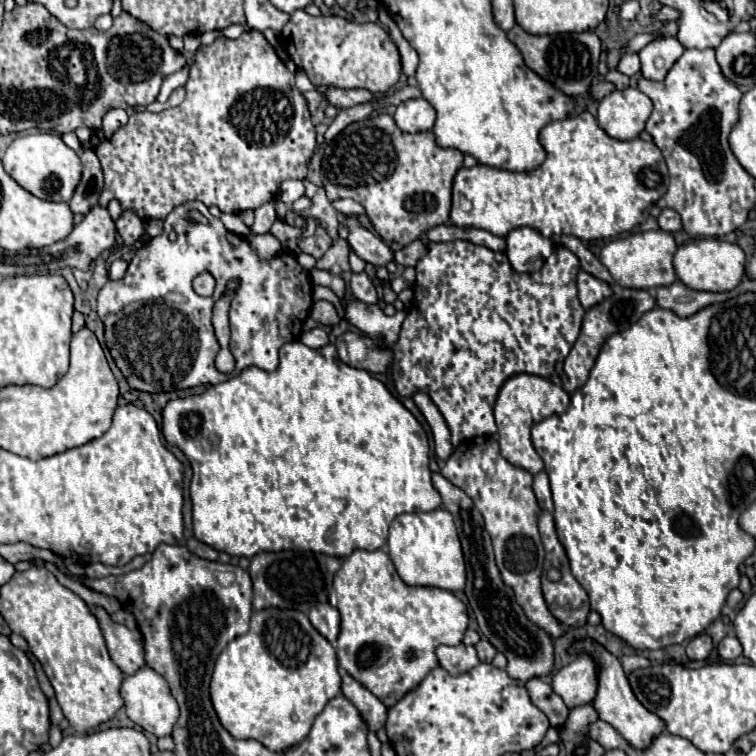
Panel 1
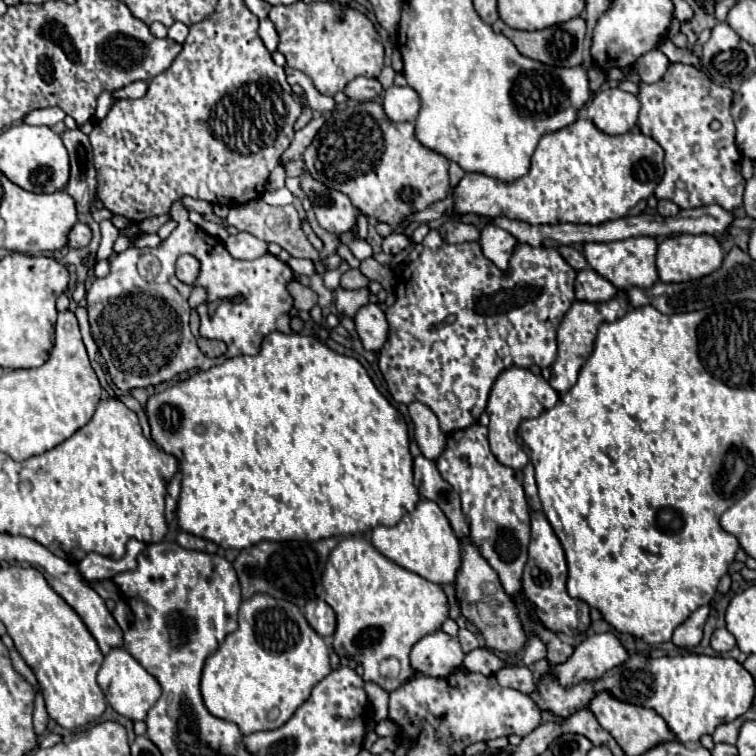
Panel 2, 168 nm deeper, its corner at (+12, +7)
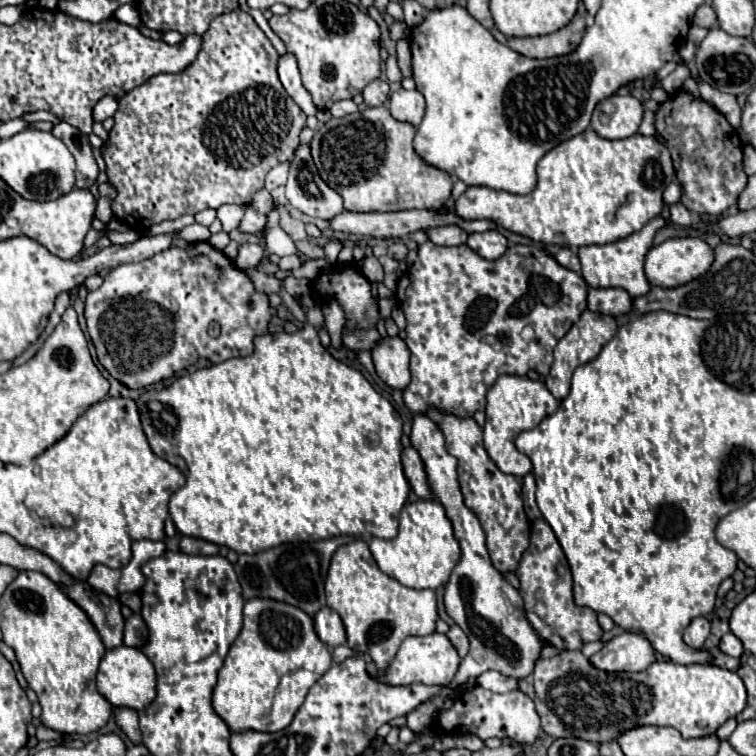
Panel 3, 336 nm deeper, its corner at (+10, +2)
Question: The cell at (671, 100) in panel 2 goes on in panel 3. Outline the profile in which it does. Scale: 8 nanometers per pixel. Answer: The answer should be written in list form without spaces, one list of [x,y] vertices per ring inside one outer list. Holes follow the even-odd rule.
[[[682,90],[668,96],[668,102],[660,104],[656,112],[656,132],[660,142],[670,150],[674,160],[674,170],[678,184],[682,188],[682,204],[696,214],[708,212],[708,214],[722,214],[726,208],[738,202],[740,192],[744,190],[748,176],[742,168],[742,142],[734,128],[726,122],[726,118],[712,108],[704,100],[696,100],[692,94],[686,94]]]

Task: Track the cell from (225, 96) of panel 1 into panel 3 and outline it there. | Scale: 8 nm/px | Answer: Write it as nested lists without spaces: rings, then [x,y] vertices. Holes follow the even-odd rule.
[[[242,10],[222,14],[212,20],[202,38],[202,50],[186,70],[152,76],[118,102],[110,146],[104,148],[102,156],[108,182],[118,192],[112,204],[114,216],[136,232],[204,208],[250,204],[252,194],[264,186],[268,170],[290,160],[300,144],[306,114],[282,88],[276,72],[278,54],[254,18]]]

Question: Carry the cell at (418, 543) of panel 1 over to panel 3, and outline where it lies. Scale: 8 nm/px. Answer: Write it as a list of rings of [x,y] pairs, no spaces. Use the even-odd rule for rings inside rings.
[[[434,500],[406,502],[400,510],[398,536],[392,540],[372,538],[370,550],[382,572],[396,578],[408,588],[430,588],[446,584],[452,568],[460,560],[460,546],[452,534],[452,524],[446,518],[442,504]]]

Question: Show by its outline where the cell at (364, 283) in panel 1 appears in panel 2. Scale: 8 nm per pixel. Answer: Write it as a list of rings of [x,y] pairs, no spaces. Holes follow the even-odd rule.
[[[338,287],[334,291],[338,313],[342,313],[346,317],[354,317],[354,313],[362,305],[368,303],[368,295],[370,295],[370,291],[366,287],[362,287],[362,289],[344,289],[344,287]]]

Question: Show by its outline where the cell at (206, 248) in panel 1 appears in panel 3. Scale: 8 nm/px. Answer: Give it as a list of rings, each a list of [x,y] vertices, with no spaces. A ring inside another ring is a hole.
[[[196,242],[186,250],[170,248],[150,260],[112,268],[104,276],[102,286],[88,292],[84,316],[100,364],[124,386],[146,388],[158,380],[172,378],[176,372],[198,362],[198,358],[210,358],[210,362],[218,364],[234,356],[252,354],[252,340],[268,330],[274,310],[268,306],[268,296],[258,294],[250,278],[238,270],[232,260],[208,242]],[[210,322],[220,324],[218,336],[208,334]]]

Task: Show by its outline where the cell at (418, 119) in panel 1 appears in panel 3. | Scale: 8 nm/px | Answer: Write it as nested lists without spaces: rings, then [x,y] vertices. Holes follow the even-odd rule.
[[[404,90],[390,94],[390,114],[400,122],[410,122],[412,126],[418,126],[424,118],[424,96],[418,90]]]

